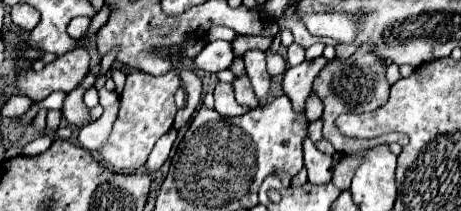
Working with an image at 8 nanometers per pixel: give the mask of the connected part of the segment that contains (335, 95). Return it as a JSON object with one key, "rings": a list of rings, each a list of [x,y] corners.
{"rings":[[[361,44],[359,50],[347,60],[333,58],[313,82],[313,90],[317,92],[317,96],[321,98],[321,102],[325,106],[323,138],[327,138],[339,154],[353,154],[355,150],[365,148],[367,142],[359,142],[359,140],[353,140],[353,138],[339,134],[335,120],[339,114],[345,114],[345,112],[371,112],[371,110],[383,106],[389,98],[389,88],[391,86],[385,78],[385,62],[383,62],[383,58],[379,58],[373,52],[371,44]]]}

